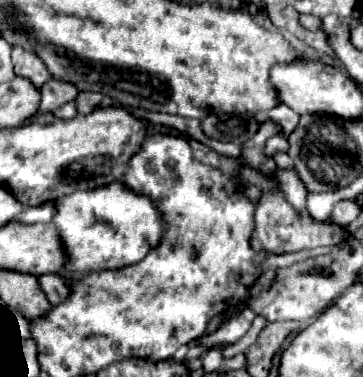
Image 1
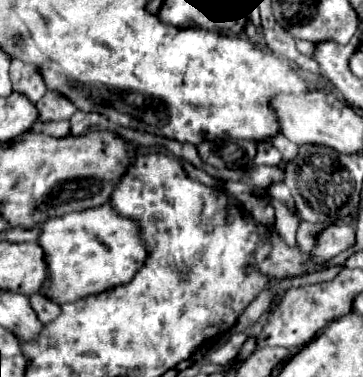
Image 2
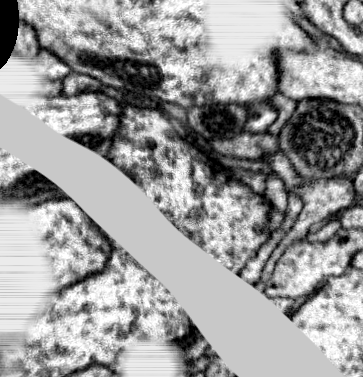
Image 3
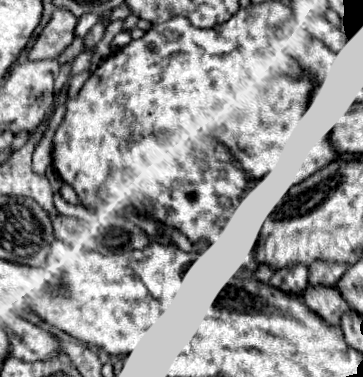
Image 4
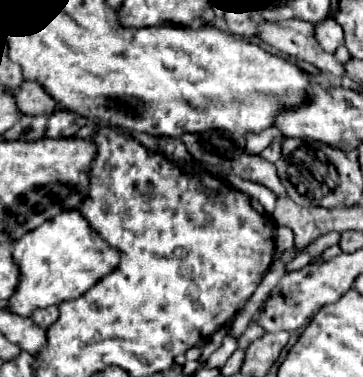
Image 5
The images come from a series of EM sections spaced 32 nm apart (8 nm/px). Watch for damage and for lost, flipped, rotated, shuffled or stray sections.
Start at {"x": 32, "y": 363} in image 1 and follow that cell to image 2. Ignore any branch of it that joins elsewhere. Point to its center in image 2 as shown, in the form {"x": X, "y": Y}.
{"x": 12, "y": 373}

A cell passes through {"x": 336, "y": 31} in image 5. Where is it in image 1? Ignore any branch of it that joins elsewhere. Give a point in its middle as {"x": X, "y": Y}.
{"x": 362, "y": 37}

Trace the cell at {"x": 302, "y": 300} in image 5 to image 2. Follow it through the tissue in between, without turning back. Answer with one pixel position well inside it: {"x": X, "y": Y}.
{"x": 304, "y": 311}

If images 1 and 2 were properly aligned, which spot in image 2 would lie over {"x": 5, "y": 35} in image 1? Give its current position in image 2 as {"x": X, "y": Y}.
{"x": 4, "y": 52}

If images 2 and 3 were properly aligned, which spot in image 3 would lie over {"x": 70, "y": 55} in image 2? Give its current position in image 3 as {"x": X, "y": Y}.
{"x": 60, "y": 19}

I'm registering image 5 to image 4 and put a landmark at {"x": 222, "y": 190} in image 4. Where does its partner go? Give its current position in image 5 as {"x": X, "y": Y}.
{"x": 108, "y": 193}

